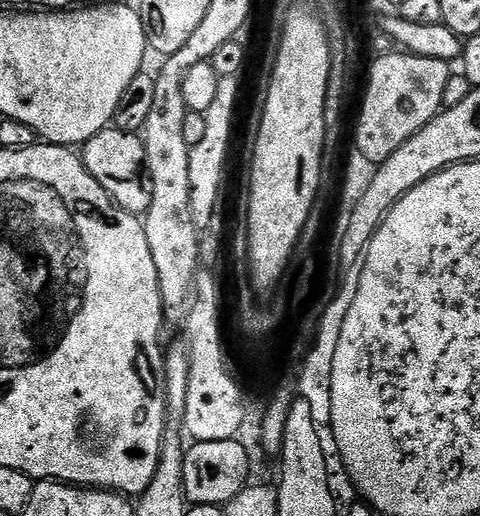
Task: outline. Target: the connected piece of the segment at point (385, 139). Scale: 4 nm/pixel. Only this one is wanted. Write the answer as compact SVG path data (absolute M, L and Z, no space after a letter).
M393 51L375 58L372 70L368 73L368 86L364 89L364 106L360 109L360 122L356 125L356 143L354 149L375 163L381 165L406 139L418 135L426 123L430 123L444 109L443 96L447 81L451 79L453 70L449 62L438 58L424 58L422 55Z

